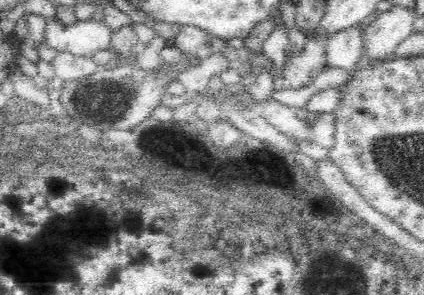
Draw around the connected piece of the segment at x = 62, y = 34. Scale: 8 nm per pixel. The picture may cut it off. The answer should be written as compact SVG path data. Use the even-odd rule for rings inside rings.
M46 18L46 29L43 32L43 42L52 49L70 52L78 57L90 57L94 51L109 49L111 30L105 21L76 19L70 26L56 19Z

